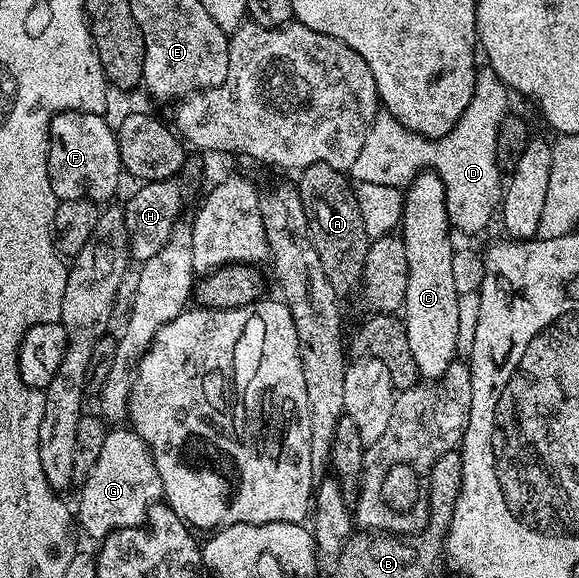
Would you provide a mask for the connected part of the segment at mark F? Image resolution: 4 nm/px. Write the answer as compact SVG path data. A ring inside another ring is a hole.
M75 109L65 113L56 113L48 128L48 174L50 175L50 187L54 191L57 202L73 201L87 197L89 201L97 203L111 202L116 188L122 178L122 166L120 164L120 152L116 142L116 130L110 124L104 122L105 118L98 113L83 113Z

